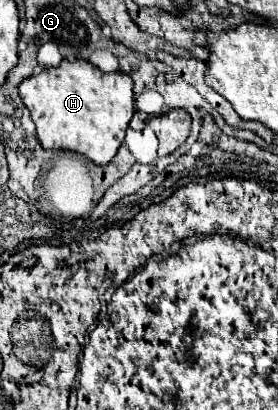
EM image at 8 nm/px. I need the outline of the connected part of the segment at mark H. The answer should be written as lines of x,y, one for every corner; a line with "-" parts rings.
64,59
60,67
42,69
38,75
32,75
18,85
20,97
36,123
42,147
76,151
96,165
110,163
124,141
128,123
134,115
132,87
132,79
126,73
104,73
84,59

